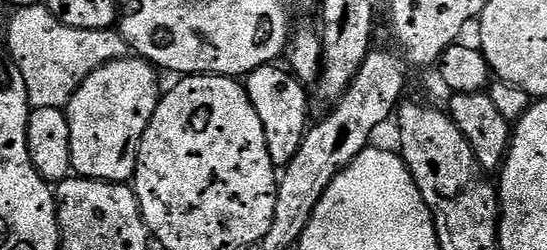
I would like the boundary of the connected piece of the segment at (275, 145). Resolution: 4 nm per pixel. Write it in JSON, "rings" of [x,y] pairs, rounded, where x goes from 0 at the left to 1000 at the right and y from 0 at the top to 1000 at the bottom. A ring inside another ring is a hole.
{"rings":[[[506,256],[479,260],[468,284],[452,292],[446,312],[450,376],[483,492],[483,556],[490,572],[490,620],[497,620],[503,668],[519,668],[534,652],[548,572],[559,548],[559,356],[561,344],[537,304],[528,272],[506,276]]]}

